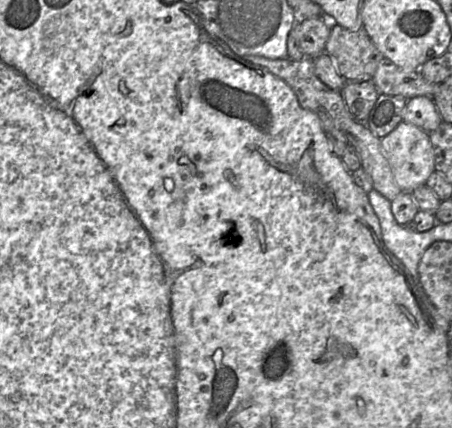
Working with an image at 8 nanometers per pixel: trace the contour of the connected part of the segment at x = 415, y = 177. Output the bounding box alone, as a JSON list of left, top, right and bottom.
[380,121,435,192]

